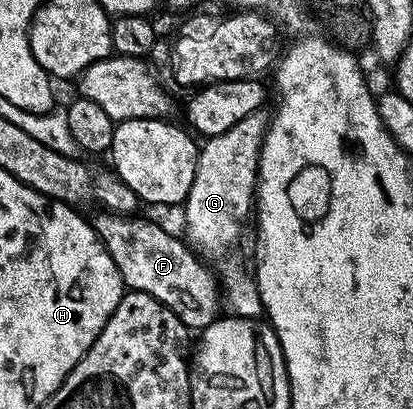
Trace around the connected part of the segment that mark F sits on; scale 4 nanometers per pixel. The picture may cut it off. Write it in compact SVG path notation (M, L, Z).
M99 211L96 214L96 217L90 218L91 226L95 228L95 234L101 239L105 251L109 251L113 263L117 265L123 284L128 290L153 295L153 299L169 307L169 311L173 311L173 315L177 315L177 319L181 319L181 323L185 323L189 331L202 331L217 320L221 313L219 310L219 305L221 309L220 278L216 274L214 277L203 266L205 264L198 254L181 237L179 239L171 235L157 222L146 221L145 218L139 217L140 215L124 215L110 211Z

